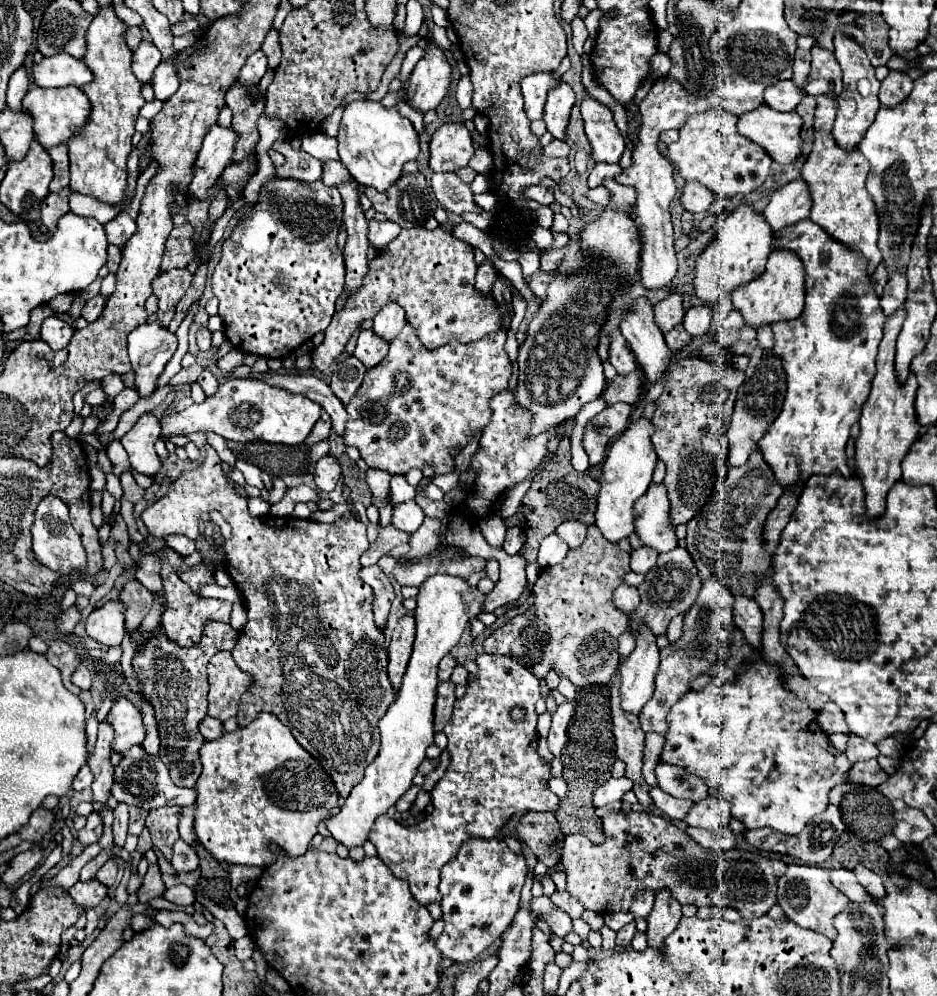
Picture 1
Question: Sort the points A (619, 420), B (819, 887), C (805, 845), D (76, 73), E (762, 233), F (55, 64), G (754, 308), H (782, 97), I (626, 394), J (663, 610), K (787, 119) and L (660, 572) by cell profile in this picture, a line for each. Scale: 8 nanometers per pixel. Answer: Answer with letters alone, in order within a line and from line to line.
A
B
C
D F
E
G
H
I
J L
K

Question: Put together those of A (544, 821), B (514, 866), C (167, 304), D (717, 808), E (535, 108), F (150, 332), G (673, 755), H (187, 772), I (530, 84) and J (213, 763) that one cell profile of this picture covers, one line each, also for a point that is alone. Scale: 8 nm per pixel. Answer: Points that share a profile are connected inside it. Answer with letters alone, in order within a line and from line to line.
A
B
C
D
E I
F
G
H
J

